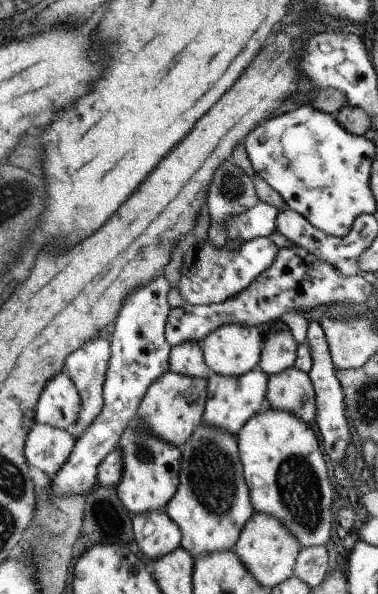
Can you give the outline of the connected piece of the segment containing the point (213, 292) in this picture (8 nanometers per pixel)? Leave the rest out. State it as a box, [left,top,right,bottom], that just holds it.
[178,237,279,305]

